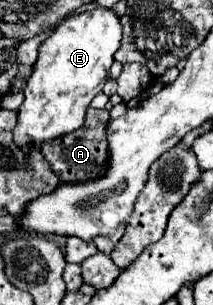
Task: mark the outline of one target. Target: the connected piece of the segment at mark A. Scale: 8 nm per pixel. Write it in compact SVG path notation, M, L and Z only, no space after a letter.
M89 106L85 124L77 132L69 132L65 136L59 136L57 140L41 142L41 154L45 156L53 172L57 172L61 182L83 182L101 176L107 162L107 136L105 136L107 120L109 120L107 110L95 110Z

